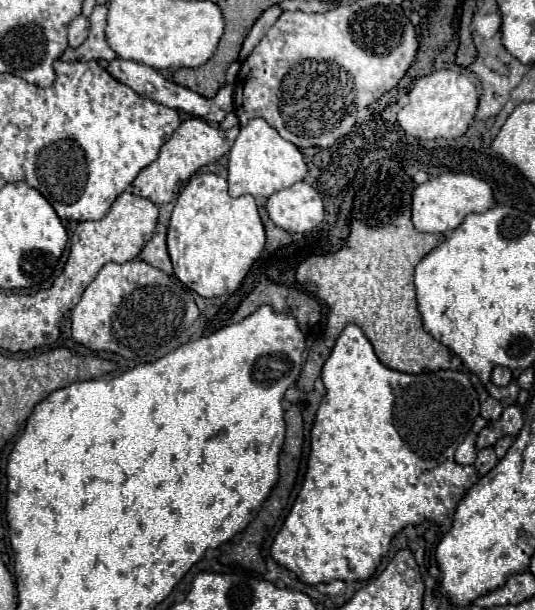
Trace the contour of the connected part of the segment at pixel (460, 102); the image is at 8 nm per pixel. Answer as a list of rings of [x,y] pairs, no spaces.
[[[441,69],[419,77],[409,93],[409,103],[399,111],[399,127],[417,139],[455,139],[461,137],[477,111],[479,93],[465,73]]]

